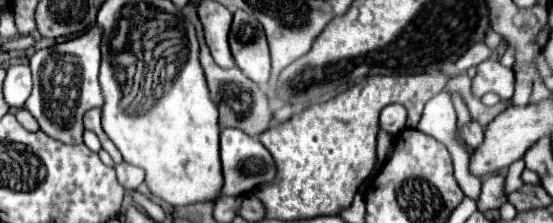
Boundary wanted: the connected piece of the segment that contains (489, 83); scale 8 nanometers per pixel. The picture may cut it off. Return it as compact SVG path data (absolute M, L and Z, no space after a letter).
M495 58L481 62L477 66L477 76L473 78L473 94L481 98L487 92L495 92L503 100L509 100L513 96L513 70L505 68Z

